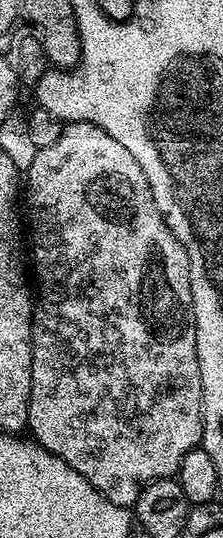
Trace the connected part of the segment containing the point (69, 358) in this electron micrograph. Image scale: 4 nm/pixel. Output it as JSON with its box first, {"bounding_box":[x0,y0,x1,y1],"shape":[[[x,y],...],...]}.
{"bounding_box":[26,121,204,507],"shape":[[[73,121],[65,124],[62,135],[58,135],[57,141],[51,147],[36,150],[34,161],[26,170],[26,177],[28,177],[28,225],[26,221],[26,229],[27,232],[28,229],[32,232],[32,265],[36,268],[36,277],[34,273],[34,304],[32,306],[32,382],[30,383],[30,403],[28,404],[28,423],[26,429],[43,449],[50,451],[54,455],[58,455],[58,459],[62,459],[70,467],[74,467],[74,471],[78,471],[78,475],[82,475],[82,479],[89,481],[103,497],[110,499],[110,503],[132,507],[135,506],[141,491],[150,482],[160,481],[164,477],[175,478],[176,472],[180,469],[182,459],[186,459],[186,455],[190,455],[190,451],[201,448],[204,440],[202,371],[198,371],[196,325],[192,321],[190,259],[186,255],[182,243],[172,234],[170,227],[164,222],[164,217],[158,211],[158,207],[154,203],[154,195],[150,191],[150,183],[146,179],[142,167],[138,167],[138,162],[134,159],[134,155],[130,155],[130,151],[126,151],[126,147],[122,147],[122,143],[118,143],[118,139],[113,139],[111,135],[106,135],[106,131],[102,131],[102,127],[98,127],[94,123],[86,123],[85,121]]]}

